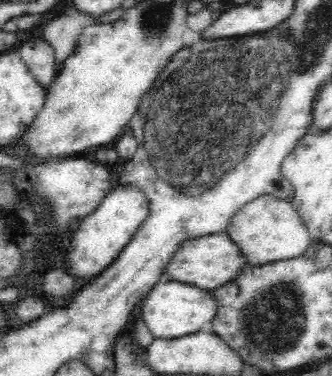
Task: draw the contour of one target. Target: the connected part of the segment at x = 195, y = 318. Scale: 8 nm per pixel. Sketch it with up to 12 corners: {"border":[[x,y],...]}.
{"border":[[162,279],[140,314],[154,338],[173,340],[212,322],[210,291]]}

